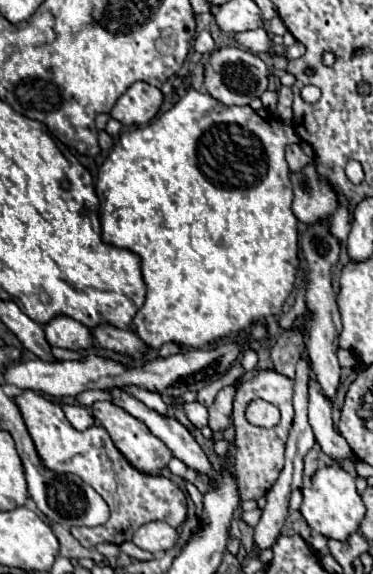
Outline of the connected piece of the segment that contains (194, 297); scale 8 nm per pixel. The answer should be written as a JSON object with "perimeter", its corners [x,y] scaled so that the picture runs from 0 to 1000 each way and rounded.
{"perimeter":[[[509,155],[456,193],[434,197],[391,221],[370,221],[359,228],[332,228],[300,267],[279,280],[263,315],[257,340],[268,347],[268,389],[273,389],[273,416],[306,430],[349,434],[381,451],[381,479],[397,500],[391,528],[365,545],[359,566],[365,584],[408,608],[429,608],[440,598],[483,598],[504,605],[547,605],[595,591],[617,580],[660,573],[670,563],[751,545],[767,517],[788,503],[794,469],[799,469],[799,382],[788,378],[783,357],[783,319],[772,284],[761,277],[761,260],[777,249],[804,249],[799,235],[777,218],[761,218],[740,204],[702,204],[676,186],[606,186],[558,162],[536,162]]]}

